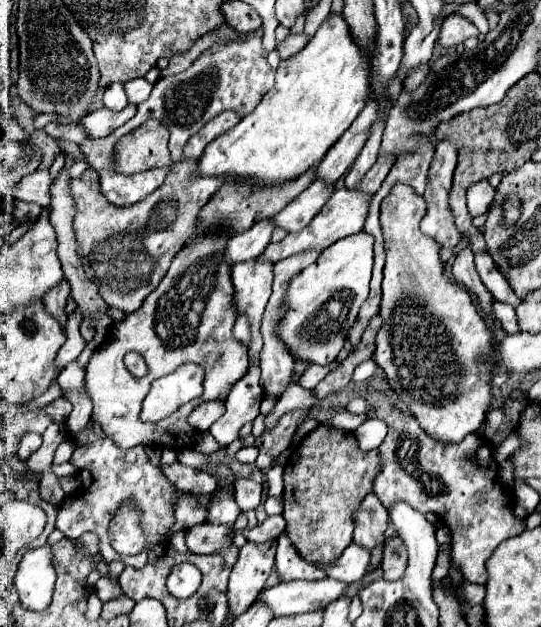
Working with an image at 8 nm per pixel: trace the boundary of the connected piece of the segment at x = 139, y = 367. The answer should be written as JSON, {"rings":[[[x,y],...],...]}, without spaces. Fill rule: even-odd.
{"rings":[[[131,351],[131,353],[125,355],[125,365],[127,365],[127,369],[129,369],[129,373],[133,377],[145,377],[147,371],[149,371],[145,359],[139,353],[135,353],[135,351]]]}

